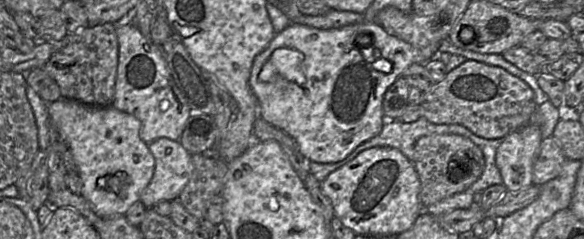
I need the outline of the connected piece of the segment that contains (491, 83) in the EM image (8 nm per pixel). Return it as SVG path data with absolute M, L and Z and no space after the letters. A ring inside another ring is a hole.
M466 60L449 71L443 80L434 83L421 96L421 115L433 124L460 124L485 139L503 139L530 123L538 106L534 92L523 80L503 68L475 60Z

